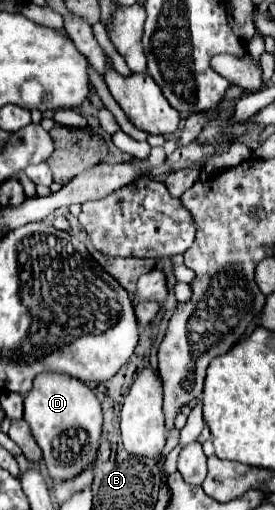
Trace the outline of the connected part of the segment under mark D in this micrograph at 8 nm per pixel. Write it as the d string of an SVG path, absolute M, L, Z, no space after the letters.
M51 371L37 375L31 391L25 395L23 419L29 423L31 435L43 451L43 461L49 477L55 483L75 479L97 461L103 433L101 403L93 395L93 391L79 379Z

